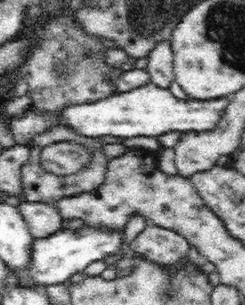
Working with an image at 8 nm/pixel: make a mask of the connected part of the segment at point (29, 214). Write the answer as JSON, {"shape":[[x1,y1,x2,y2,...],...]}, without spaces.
{"shape":[[23,203,19,205,21,216,36,239,46,238,63,227,63,218,57,207,47,203]]}

